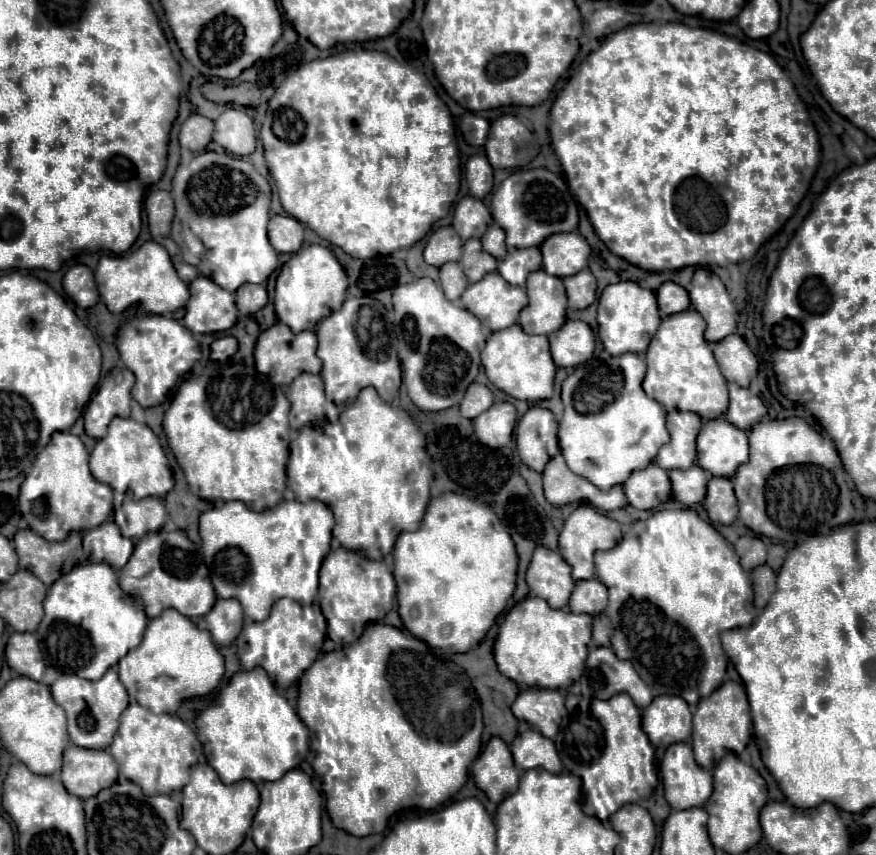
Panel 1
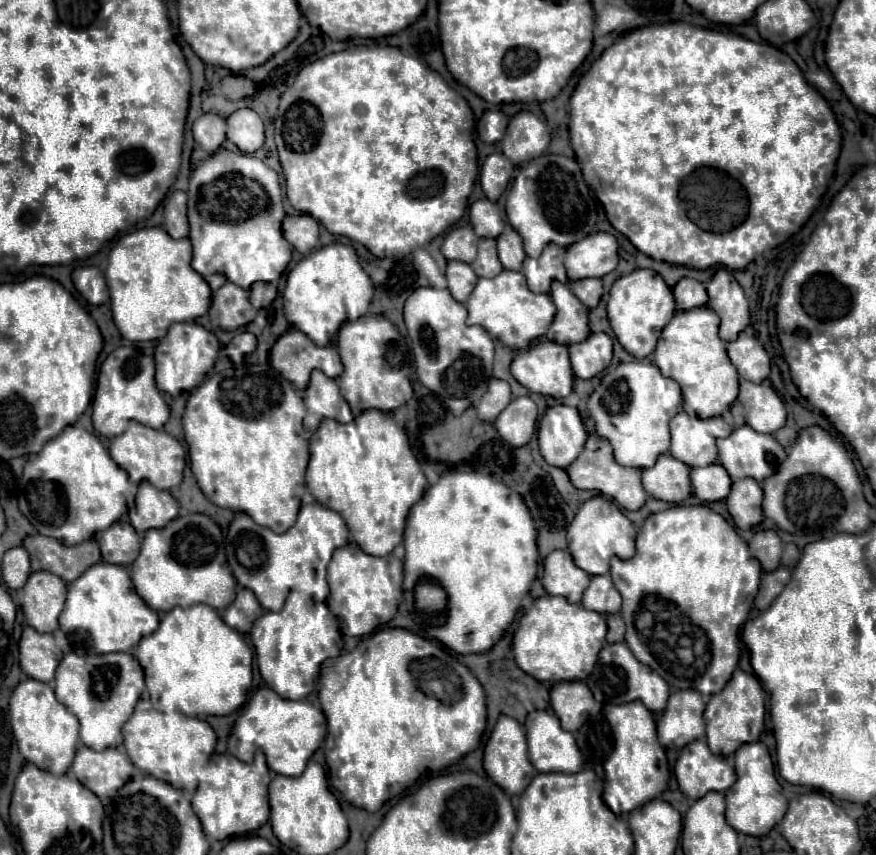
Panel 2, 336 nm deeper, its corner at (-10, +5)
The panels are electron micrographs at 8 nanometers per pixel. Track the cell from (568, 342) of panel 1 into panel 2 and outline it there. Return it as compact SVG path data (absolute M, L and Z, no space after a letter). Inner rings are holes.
M603 332L591 334L589 340L581 344L571 344L569 354L571 354L571 366L575 376L589 380L611 364L613 340Z

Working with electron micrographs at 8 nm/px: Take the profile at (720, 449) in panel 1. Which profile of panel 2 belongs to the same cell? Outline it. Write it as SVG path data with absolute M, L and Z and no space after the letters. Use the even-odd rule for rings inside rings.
M749 426L735 428L727 438L717 440L717 448L719 448L719 464L729 472L731 480L741 480L749 476L749 478L755 478L757 482L763 482L773 472L777 472L777 468L787 456L785 448L773 436L753 432L753 428Z

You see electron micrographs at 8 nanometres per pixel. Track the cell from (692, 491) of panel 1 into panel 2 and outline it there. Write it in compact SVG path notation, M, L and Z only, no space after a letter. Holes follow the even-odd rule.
M711 464L705 468L693 468L691 484L695 496L699 496L703 502L713 502L727 498L731 488L731 478L725 472L725 468L721 468L721 464Z

